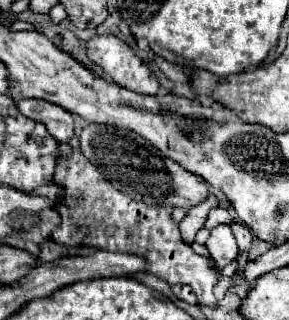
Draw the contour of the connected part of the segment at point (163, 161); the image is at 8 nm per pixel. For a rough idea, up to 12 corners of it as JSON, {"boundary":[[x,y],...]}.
{"boundary":[[89,124],[83,156],[149,206],[191,208],[201,178],[131,130]]}

